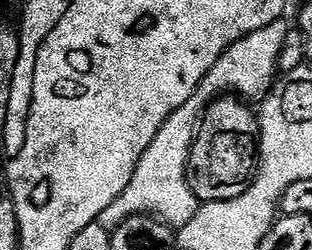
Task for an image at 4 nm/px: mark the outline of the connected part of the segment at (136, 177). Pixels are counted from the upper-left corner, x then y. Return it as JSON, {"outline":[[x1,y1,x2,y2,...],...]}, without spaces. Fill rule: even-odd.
{"outline":[[285,18,271,22,269,26,239,38,222,54,203,82,199,82,195,94,191,94,191,98,187,98,187,102,183,102,183,106,179,106,179,110,159,126,159,134,155,134,155,138,151,138,151,146,143,150,143,158,139,158,135,174,131,174,131,182,127,182,127,190,123,190,123,194,103,210,99,222,104,228,112,230,129,216,156,216,158,220,174,226,186,224,195,216,199,196,189,185,189,149,193,146,200,119,214,100,226,94,257,102,271,91,279,76,277,63,290,26,290,21]]}

